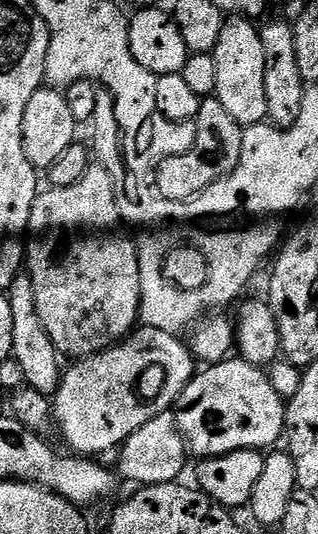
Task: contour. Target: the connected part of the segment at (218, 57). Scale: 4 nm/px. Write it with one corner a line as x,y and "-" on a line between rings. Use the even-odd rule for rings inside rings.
230,16
220,30
214,59
213,95
238,124
249,126
267,119
268,98
264,98
264,42
259,25
245,16

